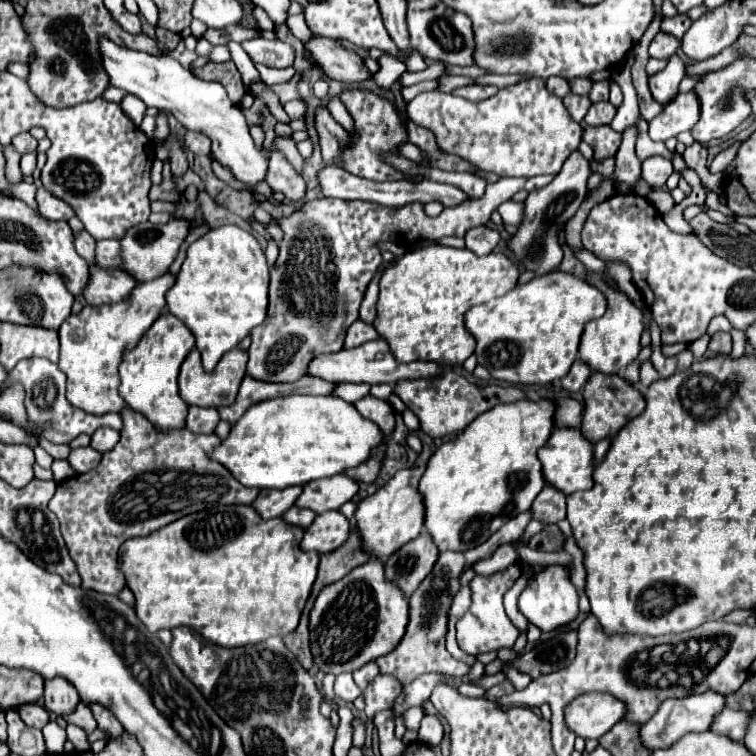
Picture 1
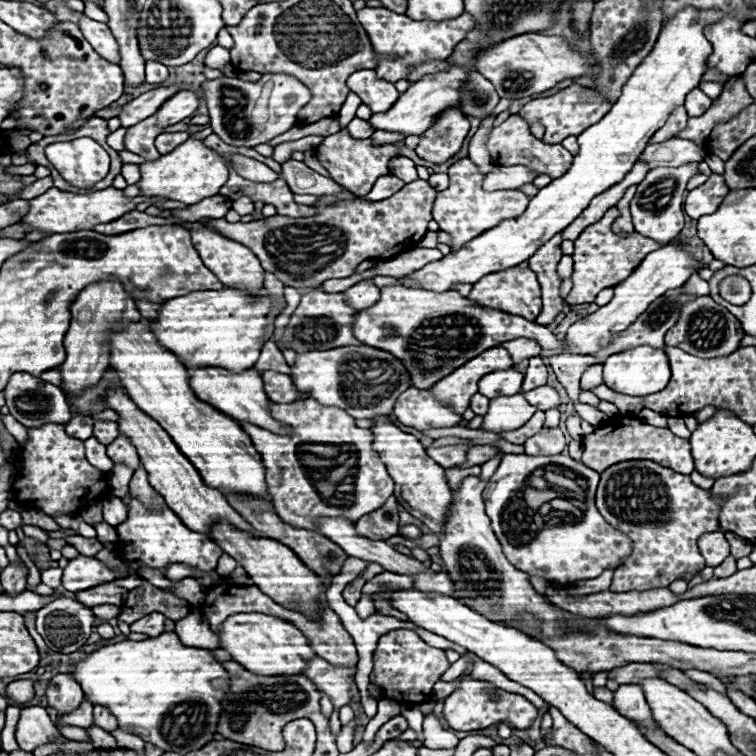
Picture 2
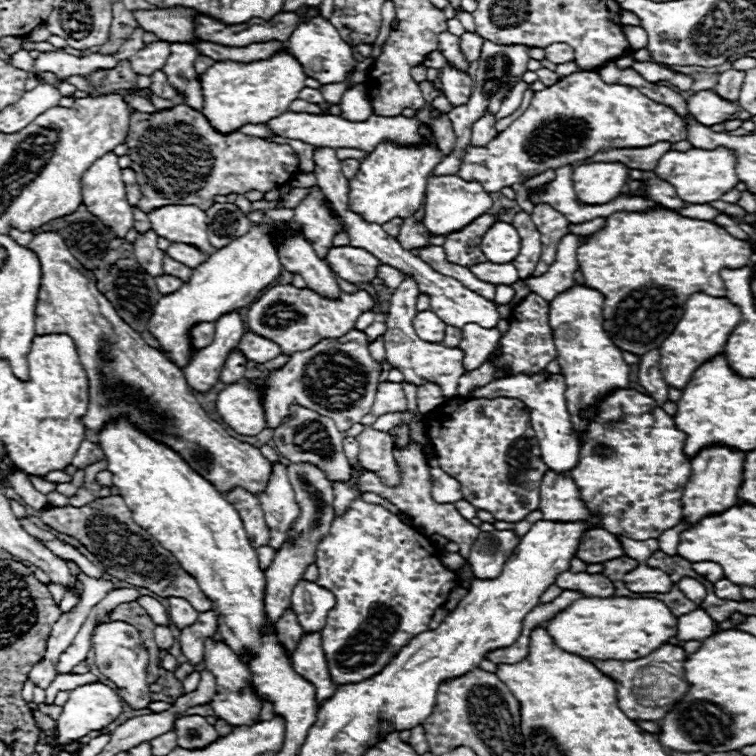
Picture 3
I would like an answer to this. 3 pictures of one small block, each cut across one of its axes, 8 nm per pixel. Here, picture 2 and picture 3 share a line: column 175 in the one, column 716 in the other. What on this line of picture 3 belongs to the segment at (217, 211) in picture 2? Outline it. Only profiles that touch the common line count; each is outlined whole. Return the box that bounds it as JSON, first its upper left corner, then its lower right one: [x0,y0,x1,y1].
[676,204,720,220]

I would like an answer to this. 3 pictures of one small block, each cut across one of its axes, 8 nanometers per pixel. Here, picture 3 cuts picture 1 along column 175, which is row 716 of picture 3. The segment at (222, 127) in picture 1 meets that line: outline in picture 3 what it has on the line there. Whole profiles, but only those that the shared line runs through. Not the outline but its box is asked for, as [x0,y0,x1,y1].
[58,682,122,740]

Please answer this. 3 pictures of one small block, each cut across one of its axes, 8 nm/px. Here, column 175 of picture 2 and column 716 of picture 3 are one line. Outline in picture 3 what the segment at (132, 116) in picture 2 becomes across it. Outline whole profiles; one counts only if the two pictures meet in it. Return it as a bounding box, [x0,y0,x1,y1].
[714,70,746,102]

